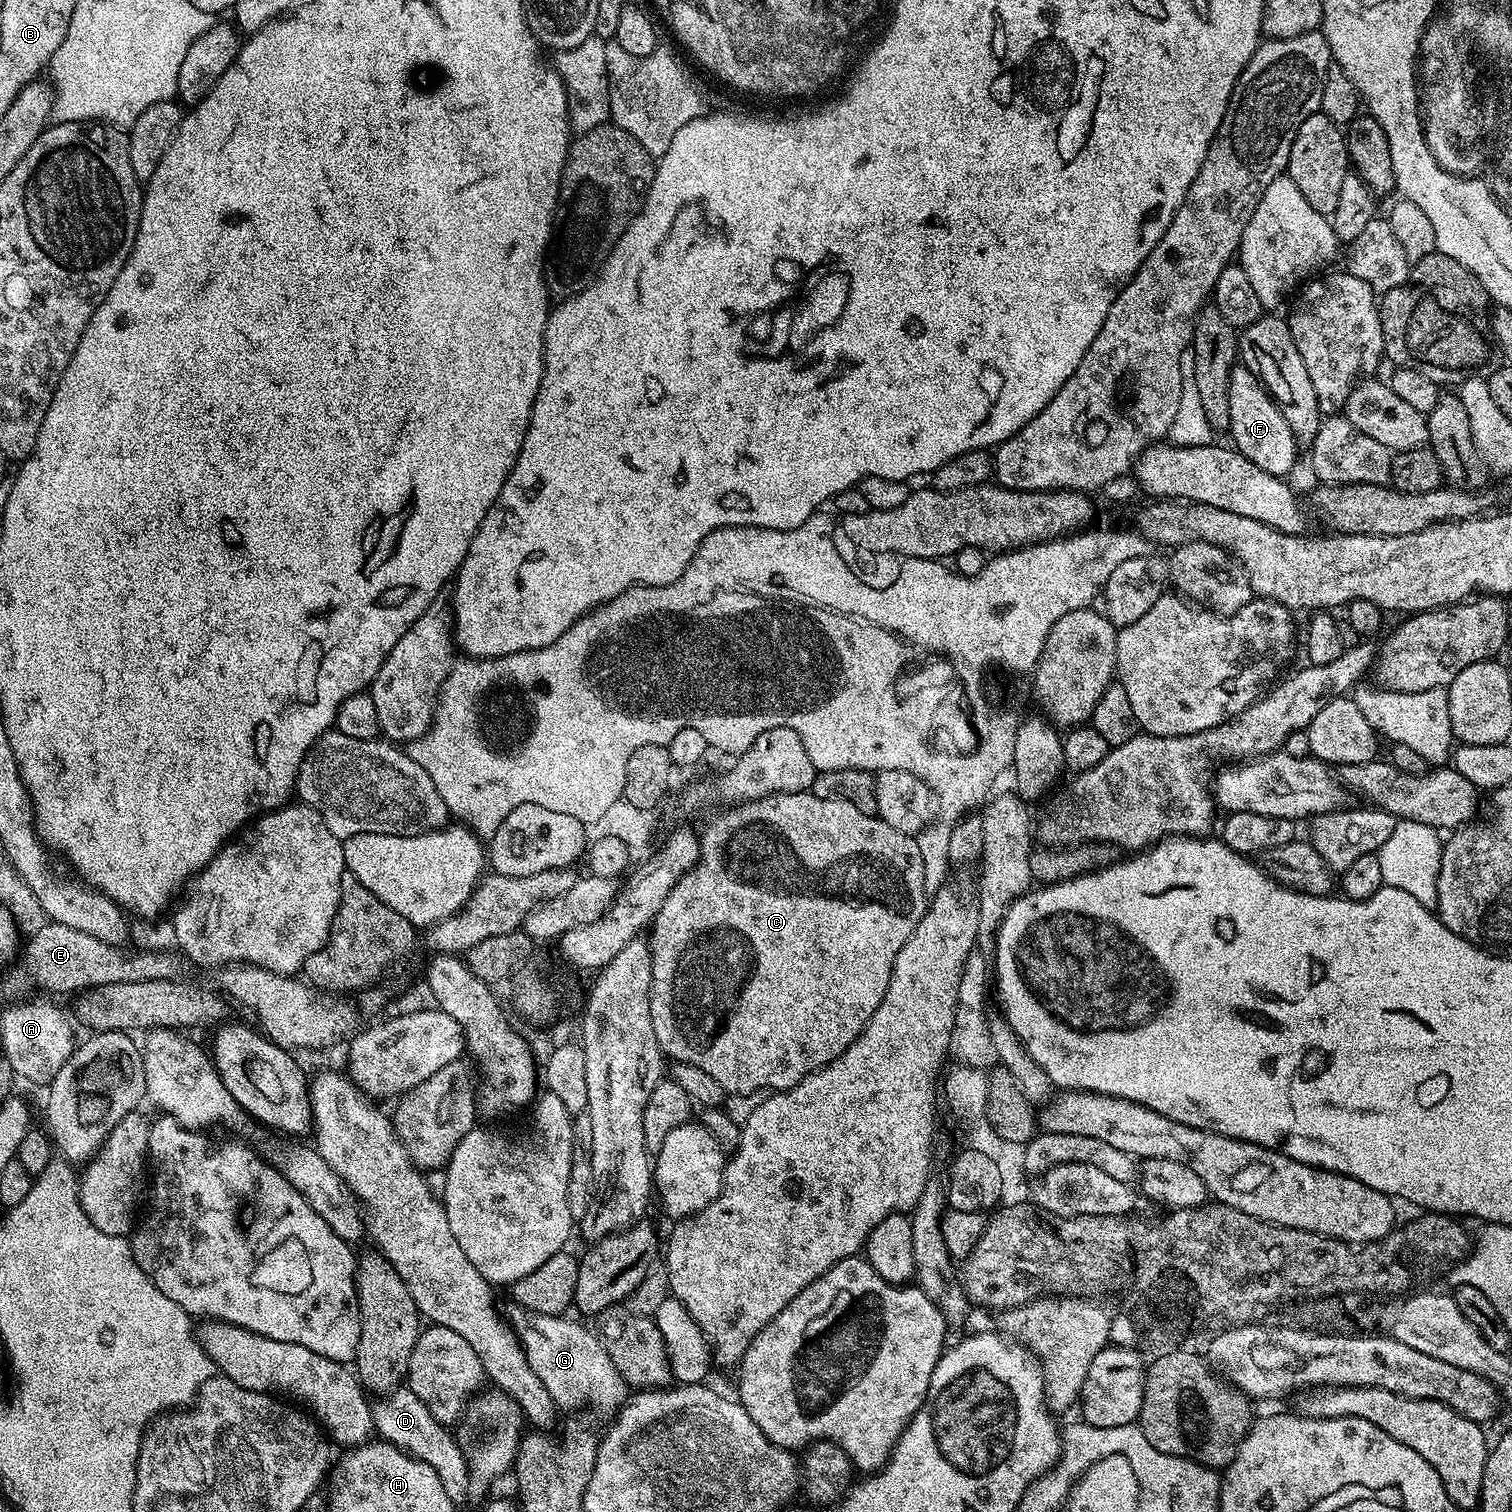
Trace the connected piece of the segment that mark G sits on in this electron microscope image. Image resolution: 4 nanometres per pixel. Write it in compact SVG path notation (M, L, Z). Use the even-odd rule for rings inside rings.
M509 1303L507 1323L515 1333L517 1340L524 1351L526 1362L529 1363L534 1374L538 1374L538 1379L546 1386L547 1393L556 1404L557 1409L572 1408L568 1410L580 1410L583 1404L589 1404L596 1412L615 1413L620 1405L624 1403L629 1395L629 1385L625 1384L620 1377L620 1370L610 1362L610 1356L600 1345L596 1338L596 1333L591 1327L588 1328L579 1319L568 1320L567 1315L563 1316L540 1316L536 1312L527 1312L520 1304Z

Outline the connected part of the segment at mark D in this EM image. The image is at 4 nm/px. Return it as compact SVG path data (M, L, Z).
M406 1386L394 1388L391 1394L375 1399L371 1405L373 1431L389 1444L398 1446L434 1469L447 1496L453 1503L461 1503L460 1500L470 1489L470 1473L455 1435L445 1425L438 1423L426 1406L423 1406L422 1400Z

